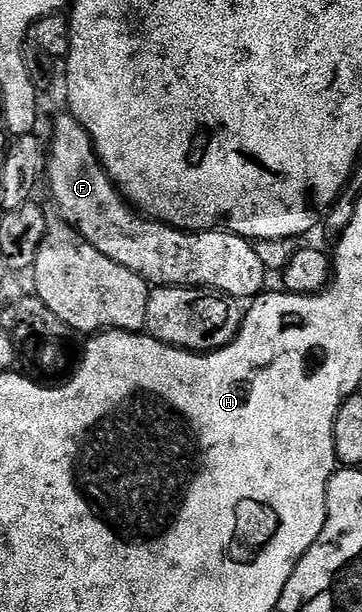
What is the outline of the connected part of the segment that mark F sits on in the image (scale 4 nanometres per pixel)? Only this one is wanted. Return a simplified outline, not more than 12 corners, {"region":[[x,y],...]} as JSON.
{"region":[[64,114],[46,145],[59,216],[149,286],[255,299],[255,244],[141,215]]}

